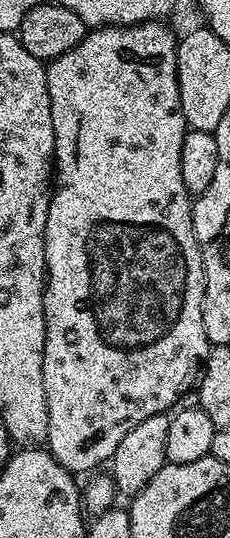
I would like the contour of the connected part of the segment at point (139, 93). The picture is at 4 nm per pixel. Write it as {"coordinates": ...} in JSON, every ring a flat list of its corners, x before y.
{"coordinates":[[151,21,149,23,133,23,130,27,95,27,87,30,86,36,76,45,76,49,68,49,60,57,49,60,45,64,46,69,46,88,50,98,50,112,52,113,52,133,54,134,54,158,53,166,56,168,56,178,52,183,52,194,48,205,48,221,46,222,46,292,44,297,44,325,46,326,46,340,44,341,44,393,46,394,46,404,48,405,48,433,44,443,50,455,62,466,63,469,71,473,78,471,90,471,93,467,98,467,113,459,116,453,116,445,124,441,124,433,128,429,136,429,140,421,147,417,160,415,169,412,175,406,174,402,182,395,182,390,193,384,199,378,203,370,207,357,210,356,212,346,210,338,204,333,204,317,202,316,202,298,206,288,206,278,204,277,204,265,202,264,202,250,198,247,198,242,194,236,194,212,192,210,192,196,184,185,184,177,180,177,180,153,184,145,184,137,187,133,186,118,180,109,180,85,178,84,178,39,175,32,162,21]]}

